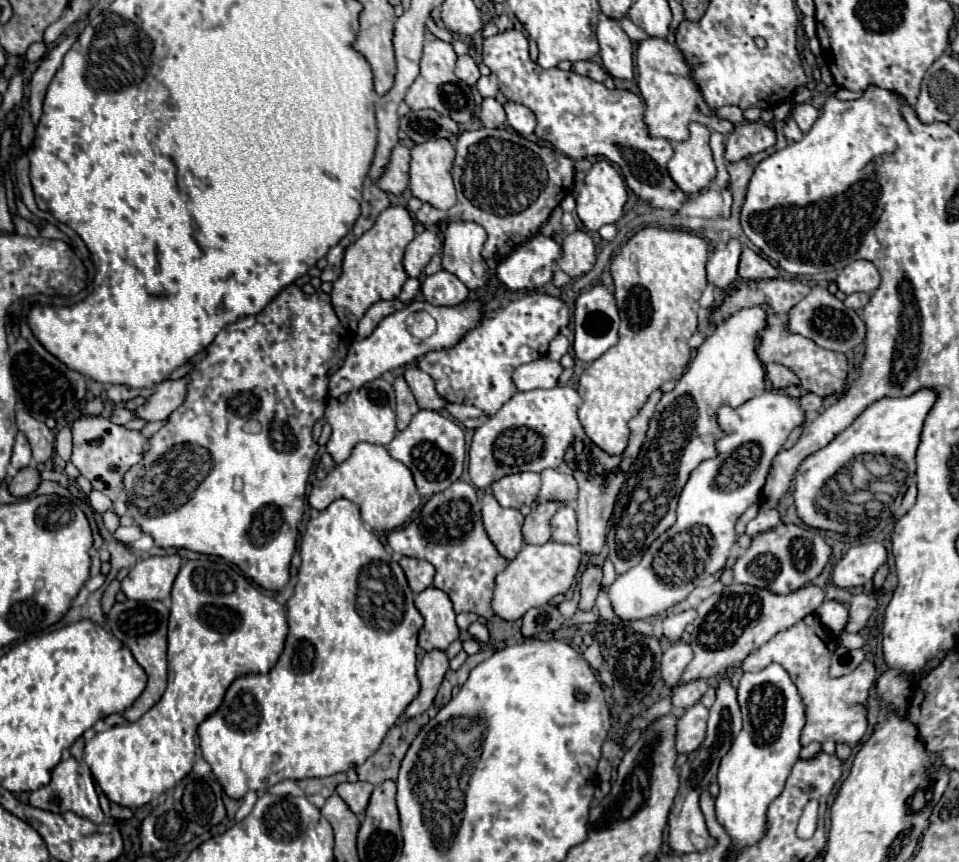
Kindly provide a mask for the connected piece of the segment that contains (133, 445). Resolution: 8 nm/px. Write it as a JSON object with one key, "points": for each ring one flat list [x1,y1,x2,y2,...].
{"points":[[81,416,73,422,73,456,71,462,77,466,77,470,91,480,93,488,109,496,111,500,117,500,121,492,125,492,123,476,125,472,139,464,143,458,143,452,147,450,147,436,143,436,139,430,129,430,125,426,113,424,111,420,103,416]]}

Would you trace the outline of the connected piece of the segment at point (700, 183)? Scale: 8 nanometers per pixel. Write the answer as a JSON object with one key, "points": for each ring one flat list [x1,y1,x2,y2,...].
{"points":[[693,122,691,136,675,146,675,154,667,164,671,180,685,192,697,194,715,178,715,162,709,148,709,128]]}

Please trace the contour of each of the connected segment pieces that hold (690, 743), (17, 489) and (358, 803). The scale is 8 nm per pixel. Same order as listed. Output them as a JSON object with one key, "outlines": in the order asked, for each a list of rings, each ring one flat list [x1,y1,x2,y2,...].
{"outlines":[[[701,704,687,708,677,724,677,752,689,754,701,746,707,732,709,710]],[[27,466,27,468,21,468,19,474,9,482,9,492,17,498,23,498,23,496,33,494,37,490,39,482,41,482,39,470]],[[345,782,335,788,335,794,345,800,349,810,357,816,365,812,365,806,369,802,369,794,373,790,373,784,369,782]]]}

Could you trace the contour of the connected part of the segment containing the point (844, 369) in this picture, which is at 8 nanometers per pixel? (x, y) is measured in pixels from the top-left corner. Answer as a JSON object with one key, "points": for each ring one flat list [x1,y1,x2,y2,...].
{"points":[[775,278,775,280,737,280,737,284,729,290,729,294,725,294,719,300,719,304,709,310,707,324,717,326,743,308,753,308,753,306,761,308,767,314,767,318,765,318,765,328,759,332,761,342,757,346,757,358,763,364,781,362,781,364,793,368,793,372,801,380,803,390,825,398,825,396,831,396,831,394,841,394,845,390,847,374,849,374,849,362,847,362,847,356,843,352,825,350,825,348,817,346,813,340,807,340,805,336,793,334,789,330,789,326,787,326,789,324,789,310,801,298,805,298,809,292,811,292,811,288,807,284,783,280,783,278]]}

